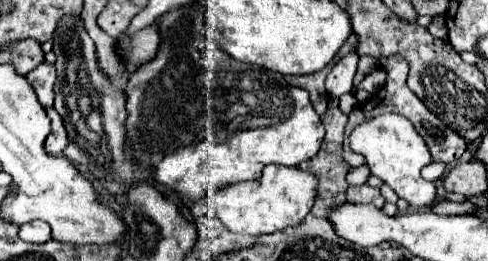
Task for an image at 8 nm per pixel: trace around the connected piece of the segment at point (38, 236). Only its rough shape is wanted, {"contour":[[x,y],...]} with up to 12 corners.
{"contour":[[42,221],[20,227],[22,241],[50,241],[50,225]]}

